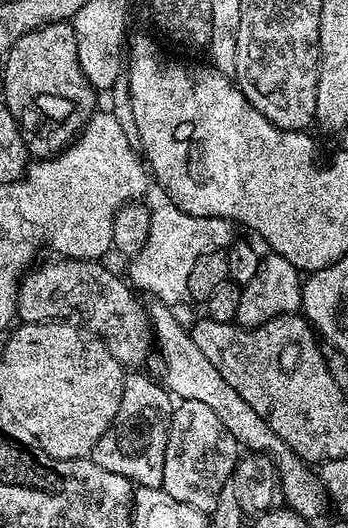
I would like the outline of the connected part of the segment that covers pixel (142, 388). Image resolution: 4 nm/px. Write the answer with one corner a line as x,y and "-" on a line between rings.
130,372
123,377
120,406
116,408
116,416
104,432
104,436
96,440
92,457
100,468
104,468
104,472
116,472
116,476
124,476
135,487
147,486
157,490
164,480
164,452
168,444
168,428
175,403
170,391
161,381
154,379
153,382
148,375
138,373
142,372

